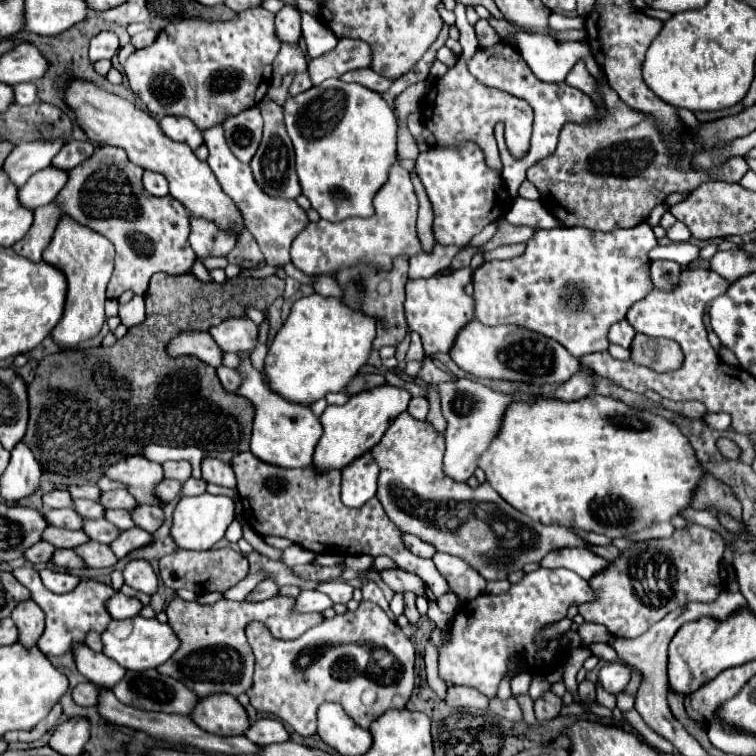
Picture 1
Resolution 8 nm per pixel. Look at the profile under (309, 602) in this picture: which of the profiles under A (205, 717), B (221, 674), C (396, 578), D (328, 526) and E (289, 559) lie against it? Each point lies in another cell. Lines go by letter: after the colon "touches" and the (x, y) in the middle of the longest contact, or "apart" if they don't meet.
A: apart
B: touches (304, 612)
C: apart
D: apart
E: apart

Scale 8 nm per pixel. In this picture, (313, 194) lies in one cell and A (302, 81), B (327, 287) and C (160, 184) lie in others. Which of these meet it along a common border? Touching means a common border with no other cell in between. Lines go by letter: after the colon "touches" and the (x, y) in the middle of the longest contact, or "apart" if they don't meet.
A: touches (300, 92)
B: apart
C: apart

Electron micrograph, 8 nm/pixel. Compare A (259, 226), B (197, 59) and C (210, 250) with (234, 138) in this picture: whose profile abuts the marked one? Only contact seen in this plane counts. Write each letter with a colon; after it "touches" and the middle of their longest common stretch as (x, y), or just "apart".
A: touches (230, 148)
B: touches (238, 112)
C: apart

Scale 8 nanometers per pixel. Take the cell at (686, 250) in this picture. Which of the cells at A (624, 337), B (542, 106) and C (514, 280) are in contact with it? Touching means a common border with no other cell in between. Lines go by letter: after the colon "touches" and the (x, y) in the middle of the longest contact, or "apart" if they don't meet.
A: apart
B: apart
C: touches (649, 253)

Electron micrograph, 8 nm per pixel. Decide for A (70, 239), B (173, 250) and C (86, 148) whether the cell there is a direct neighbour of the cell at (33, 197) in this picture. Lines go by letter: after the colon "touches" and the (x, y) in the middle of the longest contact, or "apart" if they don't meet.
A: apart
B: touches (63, 187)
C: touches (59, 168)

